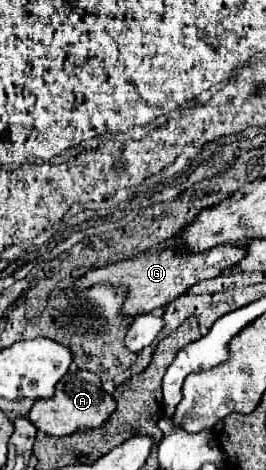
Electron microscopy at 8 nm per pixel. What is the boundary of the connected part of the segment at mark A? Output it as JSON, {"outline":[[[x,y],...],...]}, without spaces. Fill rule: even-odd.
{"outline":[[[72,369],[58,381],[56,395],[52,399],[38,399],[34,403],[28,419],[36,425],[38,431],[44,431],[46,435],[52,437],[64,437],[82,429],[102,427],[108,421],[108,417],[114,413],[114,409],[116,401],[112,395],[108,395],[102,389],[98,375],[82,369]]]}

